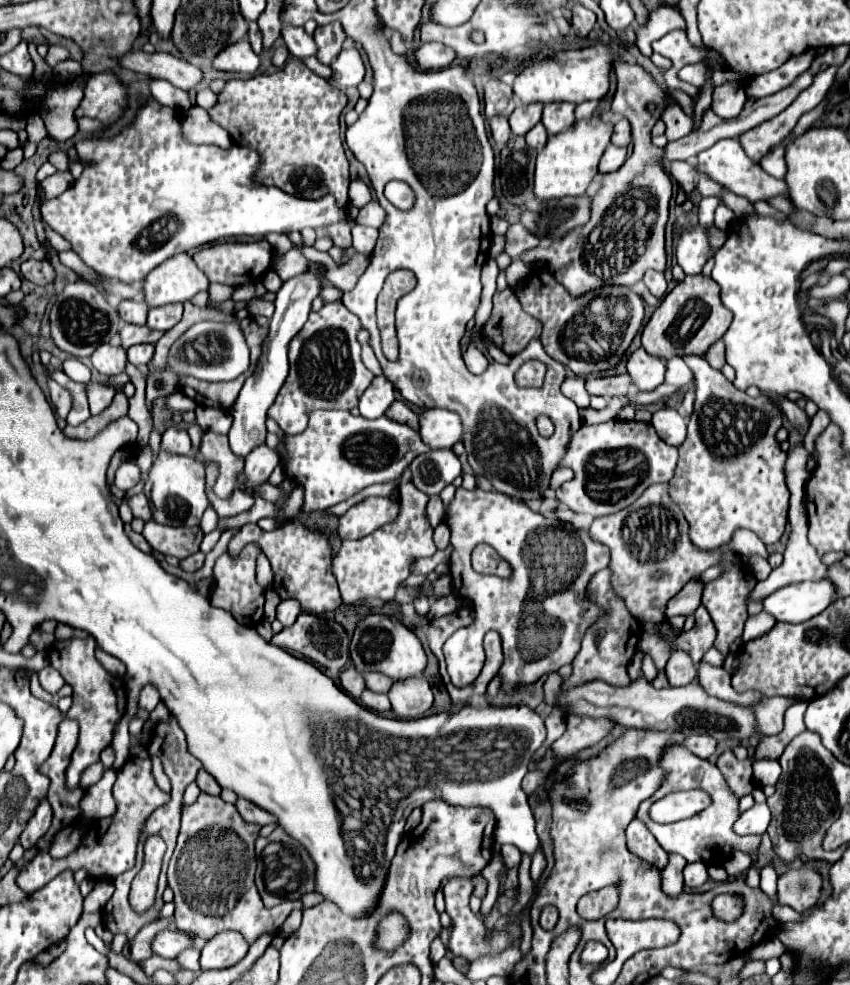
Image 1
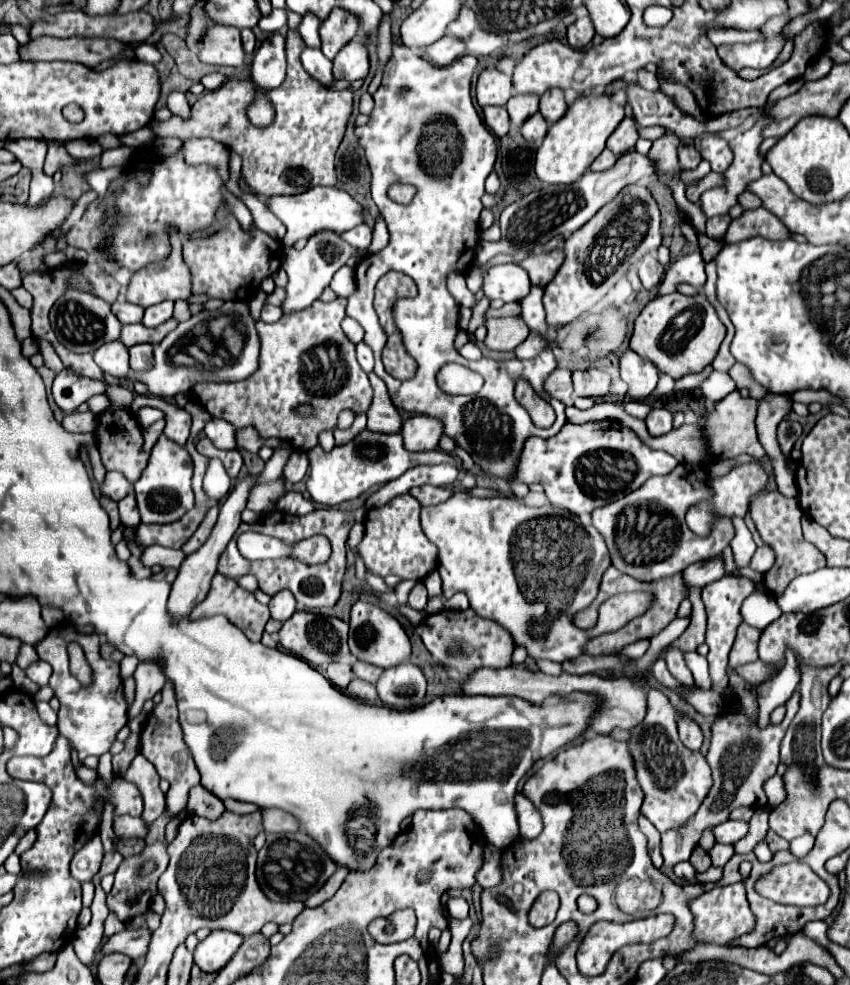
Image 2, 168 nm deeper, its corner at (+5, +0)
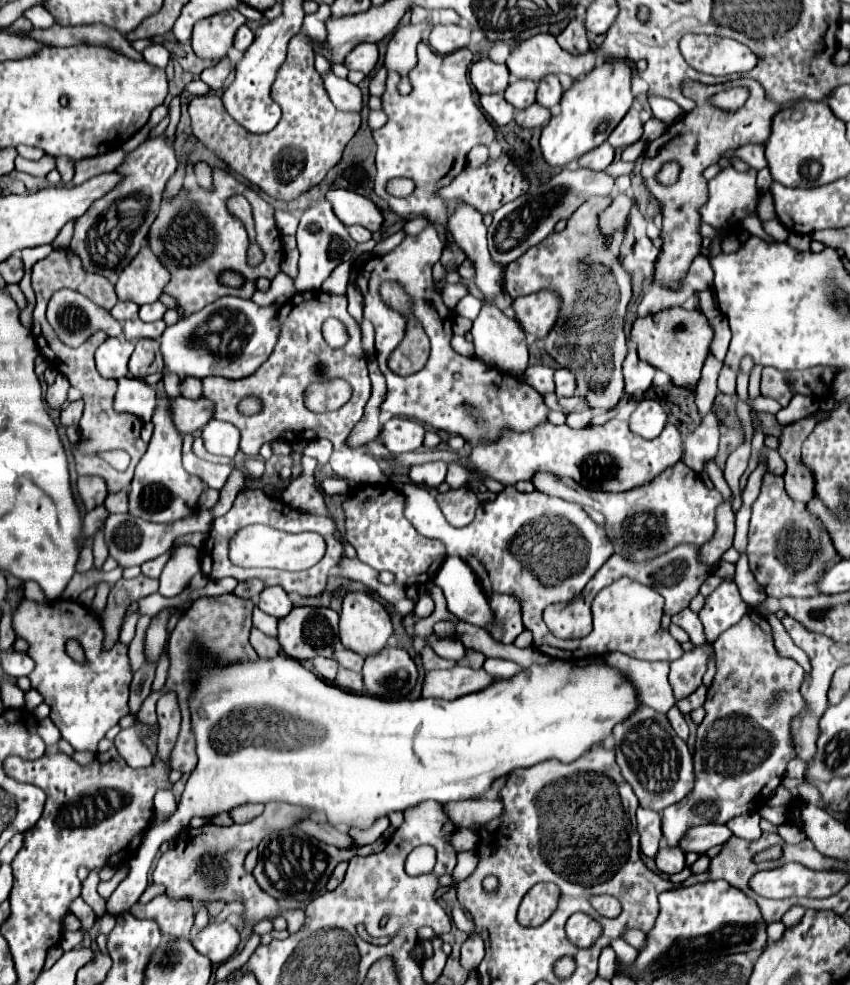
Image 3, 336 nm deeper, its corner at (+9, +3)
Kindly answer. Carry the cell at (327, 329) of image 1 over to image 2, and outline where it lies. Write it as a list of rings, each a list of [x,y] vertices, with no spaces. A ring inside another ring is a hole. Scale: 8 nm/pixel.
[[[337,298],[333,302],[315,300],[311,306],[293,312],[291,316],[283,316],[275,324],[257,322],[259,336],[261,336],[261,358],[259,370],[243,382],[201,382],[195,384],[191,394],[195,400],[205,406],[205,410],[213,418],[221,418],[231,422],[235,428],[253,428],[259,432],[261,438],[281,438],[289,442],[295,450],[311,450],[317,446],[317,438],[323,430],[335,430],[339,422],[339,414],[343,410],[351,410],[357,414],[365,414],[371,406],[373,388],[369,384],[367,374],[361,370],[355,358],[355,344],[345,336],[341,330],[341,320],[345,318],[347,298]],[[311,404],[313,414],[303,416],[297,412],[299,406]]]

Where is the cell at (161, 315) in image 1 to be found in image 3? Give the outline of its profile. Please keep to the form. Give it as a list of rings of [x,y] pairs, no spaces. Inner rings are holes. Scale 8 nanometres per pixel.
[[[155,301],[155,303],[149,303],[149,305],[141,305],[139,317],[143,321],[159,321],[159,319],[163,319],[165,311],[167,311],[167,307],[161,301]]]

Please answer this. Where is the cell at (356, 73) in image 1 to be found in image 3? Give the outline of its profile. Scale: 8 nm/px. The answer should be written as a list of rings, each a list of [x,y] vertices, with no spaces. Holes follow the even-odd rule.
[[[363,43],[363,45],[357,45],[343,61],[343,65],[347,69],[353,69],[353,71],[363,71],[365,75],[375,67],[377,63],[377,45],[375,43]]]

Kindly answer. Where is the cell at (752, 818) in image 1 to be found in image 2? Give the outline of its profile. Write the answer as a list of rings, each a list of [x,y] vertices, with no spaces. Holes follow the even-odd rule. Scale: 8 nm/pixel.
[[[727,820],[717,828],[713,828],[713,836],[715,836],[715,842],[719,844],[735,844],[747,834],[747,828],[749,824],[743,820]]]

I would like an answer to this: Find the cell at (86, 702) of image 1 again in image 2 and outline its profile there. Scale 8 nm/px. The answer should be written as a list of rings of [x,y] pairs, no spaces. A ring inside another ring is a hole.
[[[63,620],[61,624],[53,626],[45,634],[45,638],[35,644],[39,658],[53,666],[49,686],[53,688],[55,696],[61,702],[59,720],[57,720],[59,734],[65,736],[75,746],[75,750],[79,752],[79,760],[85,760],[87,756],[101,756],[101,754],[109,752],[117,732],[127,724],[129,704],[123,696],[123,680],[121,680],[121,674],[119,674],[119,662],[101,658],[99,646],[101,646],[101,640],[99,640],[97,634],[79,634],[75,630],[73,622],[69,622],[69,620]],[[69,642],[77,642],[77,644],[83,646],[87,662],[93,668],[93,684],[91,686],[79,684],[79,680],[71,674],[69,654],[67,654]]]

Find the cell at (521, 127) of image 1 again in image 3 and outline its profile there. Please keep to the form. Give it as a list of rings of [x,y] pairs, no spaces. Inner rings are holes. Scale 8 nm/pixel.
[[[513,81],[505,91],[505,101],[515,107],[515,111],[523,111],[535,103],[537,83],[533,81]]]

